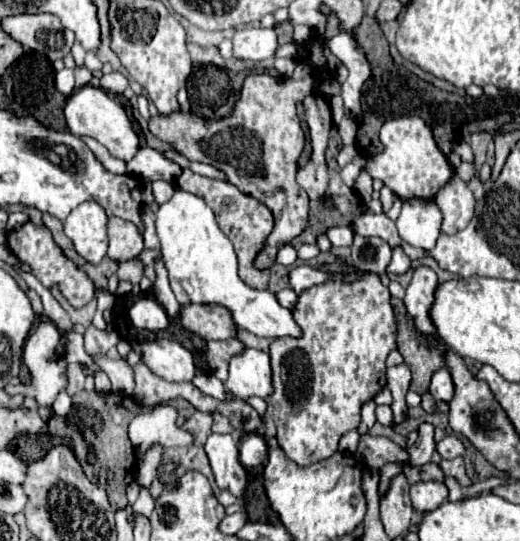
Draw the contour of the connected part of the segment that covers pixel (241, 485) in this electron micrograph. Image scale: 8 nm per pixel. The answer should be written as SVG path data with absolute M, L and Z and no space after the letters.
M212 433L206 443L206 453L216 477L216 485L242 499L248 485L248 473L238 461L238 445L234 437Z

